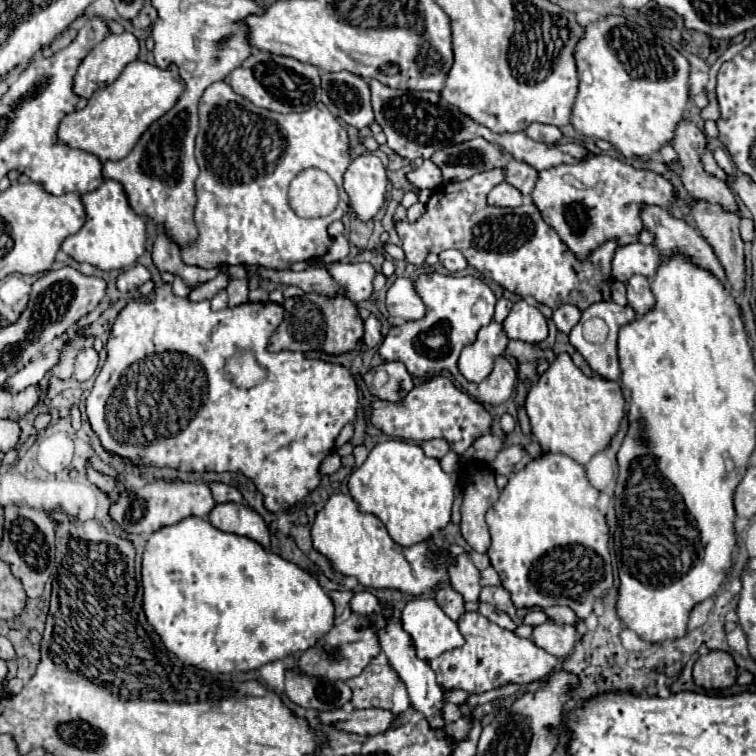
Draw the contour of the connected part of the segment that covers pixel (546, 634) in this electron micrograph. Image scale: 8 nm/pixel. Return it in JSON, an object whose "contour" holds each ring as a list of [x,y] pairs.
{"contour":[[[547,620],[545,624],[533,628],[533,642],[561,660],[573,652],[575,644],[579,640],[581,640],[581,636],[577,634],[575,626],[571,626],[571,624],[557,626],[551,620]]]}

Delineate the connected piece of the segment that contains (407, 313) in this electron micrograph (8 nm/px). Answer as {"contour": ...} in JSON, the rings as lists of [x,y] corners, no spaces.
{"contour":[[[395,278],[391,288],[387,290],[385,302],[389,314],[403,320],[419,320],[427,314],[427,306],[423,304],[423,300],[419,300],[415,284],[409,278]]]}

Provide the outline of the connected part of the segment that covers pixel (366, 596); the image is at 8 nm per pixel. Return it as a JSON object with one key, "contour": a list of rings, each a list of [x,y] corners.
{"contour":[[[367,590],[357,592],[357,594],[353,596],[353,600],[351,600],[351,608],[353,608],[353,612],[357,612],[357,614],[383,612],[387,618],[391,616],[391,612],[389,612],[387,608],[383,608],[383,606],[377,602],[377,598],[375,598],[371,592],[367,592]]]}

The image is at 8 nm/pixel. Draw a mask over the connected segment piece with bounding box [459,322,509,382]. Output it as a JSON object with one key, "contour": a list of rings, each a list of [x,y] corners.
{"contour":[[[499,322],[483,326],[477,334],[477,340],[471,346],[463,348],[459,356],[459,372],[471,382],[481,382],[483,378],[489,376],[493,360],[505,354],[507,342],[509,338]]]}

